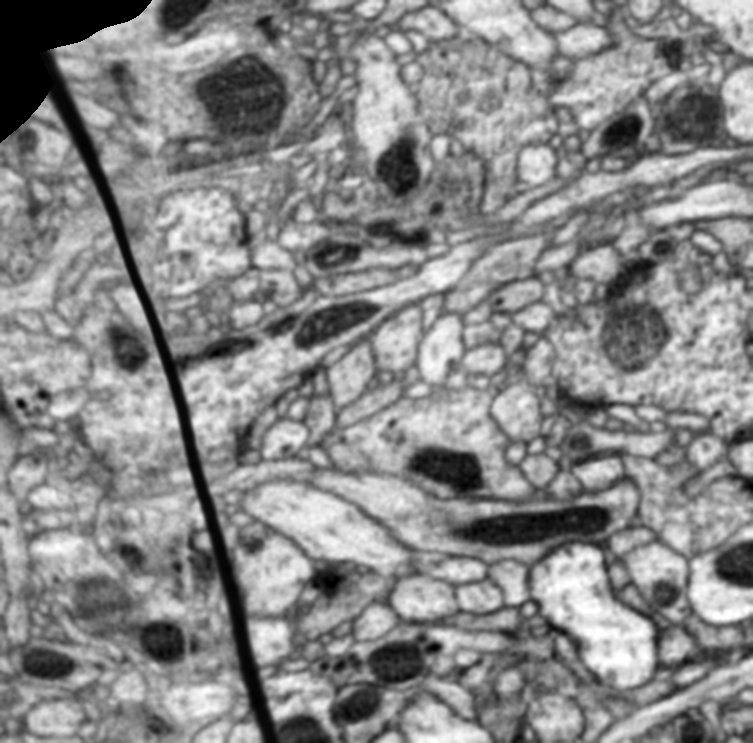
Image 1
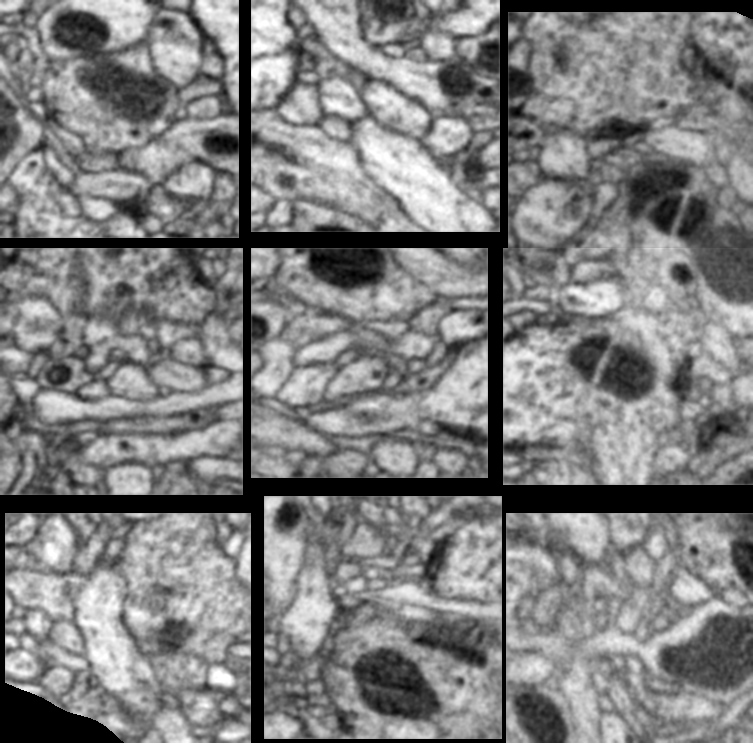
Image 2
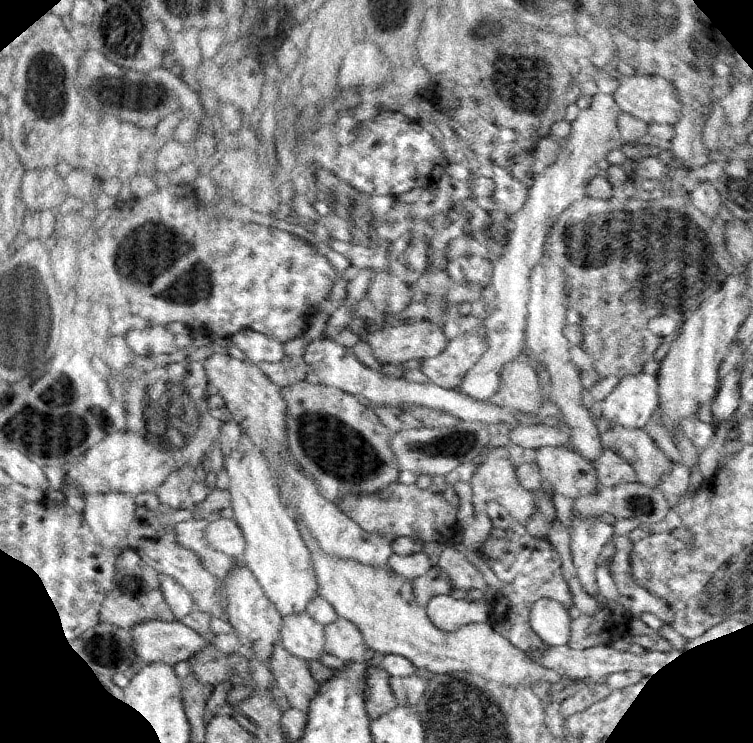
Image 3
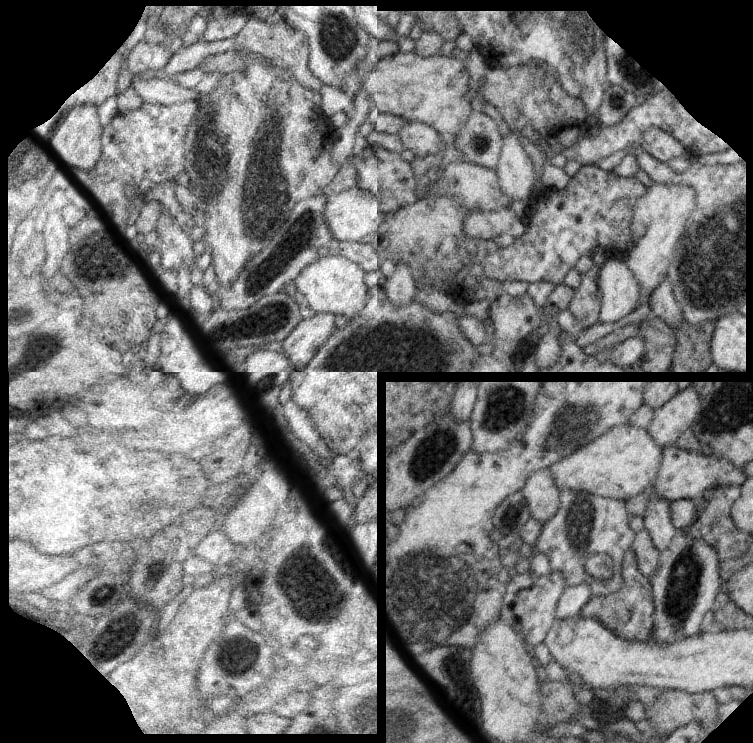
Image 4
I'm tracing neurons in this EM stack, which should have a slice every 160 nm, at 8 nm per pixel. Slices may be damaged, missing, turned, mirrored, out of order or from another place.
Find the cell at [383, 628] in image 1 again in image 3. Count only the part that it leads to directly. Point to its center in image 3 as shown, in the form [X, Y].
[224, 536]

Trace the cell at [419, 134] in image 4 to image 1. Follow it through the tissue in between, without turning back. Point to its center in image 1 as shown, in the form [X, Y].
[538, 164]

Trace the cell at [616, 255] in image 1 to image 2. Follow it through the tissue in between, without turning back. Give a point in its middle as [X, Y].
[129, 380]

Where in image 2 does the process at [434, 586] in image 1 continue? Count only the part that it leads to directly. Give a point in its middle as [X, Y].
[387, 105]

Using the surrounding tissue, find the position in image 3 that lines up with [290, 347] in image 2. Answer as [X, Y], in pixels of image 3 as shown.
[438, 409]

